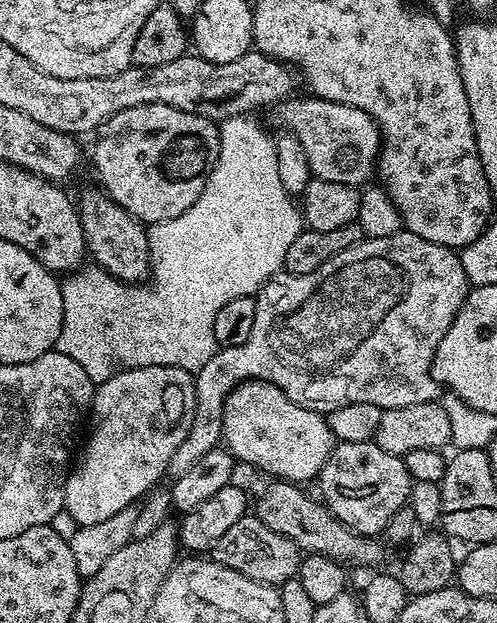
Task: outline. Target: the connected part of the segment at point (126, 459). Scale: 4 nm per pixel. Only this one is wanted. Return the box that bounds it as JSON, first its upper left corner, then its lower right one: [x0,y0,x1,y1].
[64,368,195,526]

